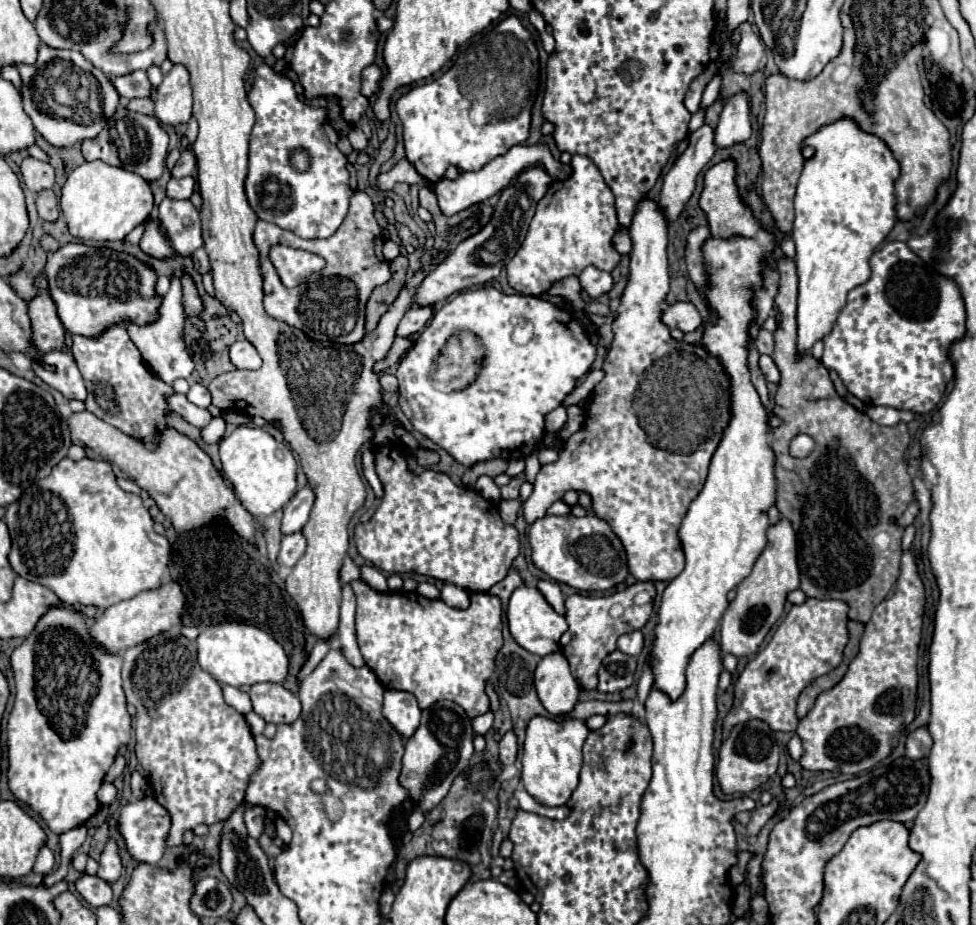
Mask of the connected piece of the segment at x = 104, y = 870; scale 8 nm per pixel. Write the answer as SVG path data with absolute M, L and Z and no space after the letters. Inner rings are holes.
M107 841L105 851L101 855L101 861L99 861L97 877L113 885L121 877L121 871L123 871L123 865L121 865L121 859L117 855L117 845L115 845L115 841Z

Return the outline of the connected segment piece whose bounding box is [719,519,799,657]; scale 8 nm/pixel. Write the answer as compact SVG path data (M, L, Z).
M779 521L767 529L767 545L759 559L753 565L749 577L745 577L737 585L737 597L729 603L721 631L719 631L719 645L723 653L731 653L735 657L749 657L753 655L759 645L763 643L769 629L779 621L787 593L799 587L799 567L797 567L797 541L795 531L791 529L789 521Z

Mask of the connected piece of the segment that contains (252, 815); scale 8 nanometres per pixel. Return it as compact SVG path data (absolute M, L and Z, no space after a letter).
M251 805L245 811L245 821L247 821L247 829L249 829L251 837L259 837L261 835L263 825L265 825L267 819L269 819L269 815L267 815L267 809L263 805Z

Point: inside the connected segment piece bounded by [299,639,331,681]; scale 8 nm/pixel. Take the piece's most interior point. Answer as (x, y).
(322, 646)

